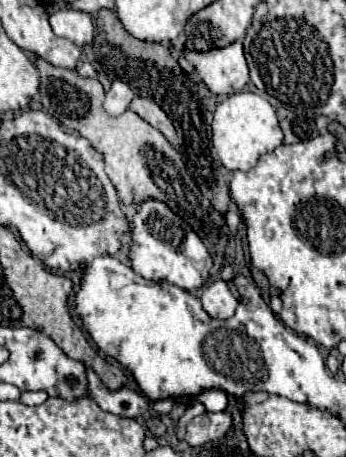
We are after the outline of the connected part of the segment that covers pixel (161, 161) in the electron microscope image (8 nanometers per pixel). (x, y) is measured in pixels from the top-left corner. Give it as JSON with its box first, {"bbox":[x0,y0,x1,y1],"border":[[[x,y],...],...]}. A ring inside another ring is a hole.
{"bbox":[37,59,229,277],"border":[[[37,59],[37,69],[41,73],[41,103],[45,111],[59,119],[67,129],[73,129],[81,137],[89,139],[89,143],[97,151],[101,151],[107,177],[115,185],[121,201],[125,205],[141,205],[149,199],[165,203],[203,239],[213,259],[211,275],[217,277],[225,263],[225,253],[229,245],[229,227],[225,215],[215,211],[209,199],[201,195],[197,183],[187,173],[181,155],[169,145],[163,133],[153,129],[133,111],[111,117],[103,109],[105,91],[97,79],[83,79],[79,73],[53,67],[43,59]]]}

